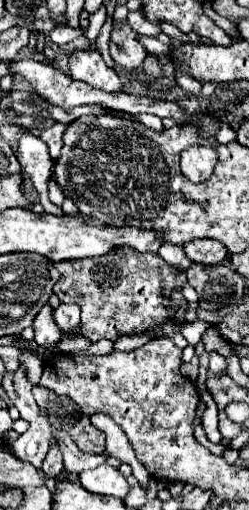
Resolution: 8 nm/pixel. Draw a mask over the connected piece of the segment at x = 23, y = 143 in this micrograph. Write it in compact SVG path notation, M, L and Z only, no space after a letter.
M26 133L18 141L16 157L18 157L18 163L22 165L22 171L30 177L34 189L38 191L40 203L45 212L57 216L64 215L62 209L50 202L48 198L48 179L52 177L54 161L50 159L46 145L38 137Z

